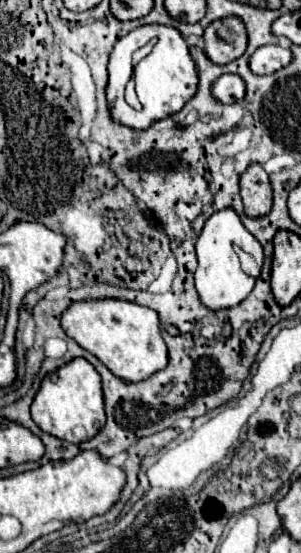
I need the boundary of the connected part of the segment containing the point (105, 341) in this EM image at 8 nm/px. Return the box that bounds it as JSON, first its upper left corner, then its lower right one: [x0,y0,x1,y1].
[61,298,167,382]

